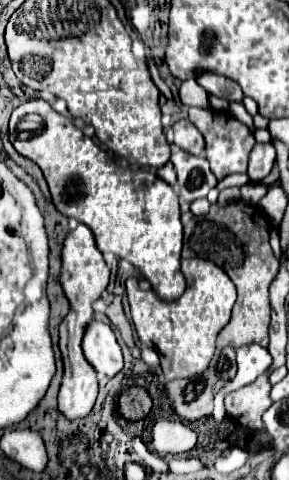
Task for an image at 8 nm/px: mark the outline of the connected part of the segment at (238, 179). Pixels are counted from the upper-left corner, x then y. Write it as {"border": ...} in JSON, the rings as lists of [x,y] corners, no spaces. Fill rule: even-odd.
{"border":[[[234,173],[234,175],[228,175],[224,177],[222,181],[218,181],[218,189],[226,189],[226,187],[242,187],[244,183],[248,183],[248,175],[246,173]]]}

